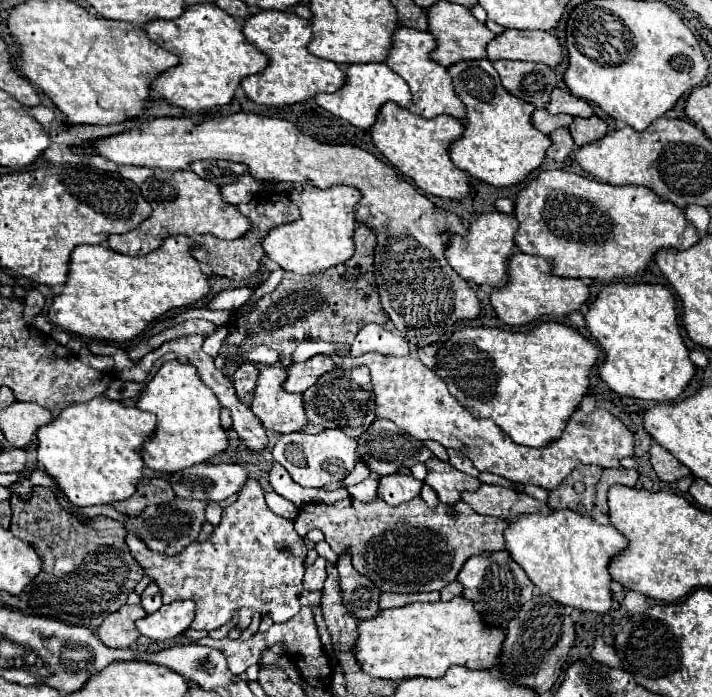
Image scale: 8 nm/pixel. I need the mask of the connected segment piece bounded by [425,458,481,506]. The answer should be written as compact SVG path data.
M431 458L425 462L429 474L425 482L437 492L439 500L447 506L453 506L461 502L461 492L475 492L479 490L481 482L469 474L463 474L455 470L449 462L443 462L439 458Z

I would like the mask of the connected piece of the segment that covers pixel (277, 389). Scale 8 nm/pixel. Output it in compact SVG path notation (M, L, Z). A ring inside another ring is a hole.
M265 366L259 372L255 400L251 404L253 414L259 418L265 430L279 434L299 432L309 422L305 418L305 406L301 394L291 394L283 390L287 370L279 366Z

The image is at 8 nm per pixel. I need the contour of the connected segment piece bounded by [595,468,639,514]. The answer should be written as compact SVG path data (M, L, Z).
M609 468L609 470L603 470L603 476L597 484L597 500L595 500L595 506L599 512L607 514L609 512L609 506L607 506L607 490L609 486L613 484L623 484L623 486L635 486L637 484L637 470L631 470L631 468Z

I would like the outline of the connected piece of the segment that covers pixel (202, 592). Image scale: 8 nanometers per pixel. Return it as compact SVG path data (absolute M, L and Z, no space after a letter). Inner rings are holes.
M247 480L245 488L239 492L237 500L223 510L221 524L213 530L211 538L203 544L193 542L177 556L165 556L159 552L151 552L143 544L143 540L135 534L127 534L125 544L127 544L129 552L133 554L133 558L137 558L137 564L145 570L145 576L149 576L151 582L155 582L159 586L163 604L171 604L171 602L183 600L183 598L189 598L197 604L195 620L191 624L191 628L195 628L195 630L207 630L207 632L217 630L219 626L223 626L225 622L231 620L235 610L239 610L239 626L245 630L255 612L269 614L273 618L273 622L285 622L285 620L293 618L303 606L309 606L309 608L321 606L319 604L321 592L307 592L301 582L303 580L303 558L307 554L303 538L297 536L293 522L273 514L267 508L263 488L259 486L257 480ZM279 544L285 544L289 550L287 552L279 550L277 548Z

